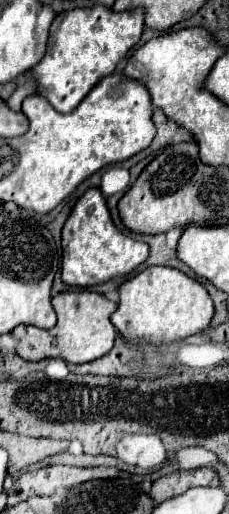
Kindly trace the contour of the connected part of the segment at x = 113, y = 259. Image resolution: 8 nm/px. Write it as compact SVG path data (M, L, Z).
M88 189L78 199L76 207L72 209L63 226L61 241L63 247L61 278L70 287L86 289L116 277L124 277L148 259L148 245L144 241L126 237L114 227L106 207L106 199L102 197L100 189Z

